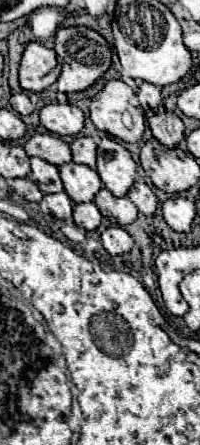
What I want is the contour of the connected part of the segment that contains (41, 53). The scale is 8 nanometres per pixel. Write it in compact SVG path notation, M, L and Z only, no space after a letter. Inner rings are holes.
M30 41L24 49L22 63L20 63L20 85L24 91L40 93L50 83L44 77L58 65L56 51L44 47L38 41Z

